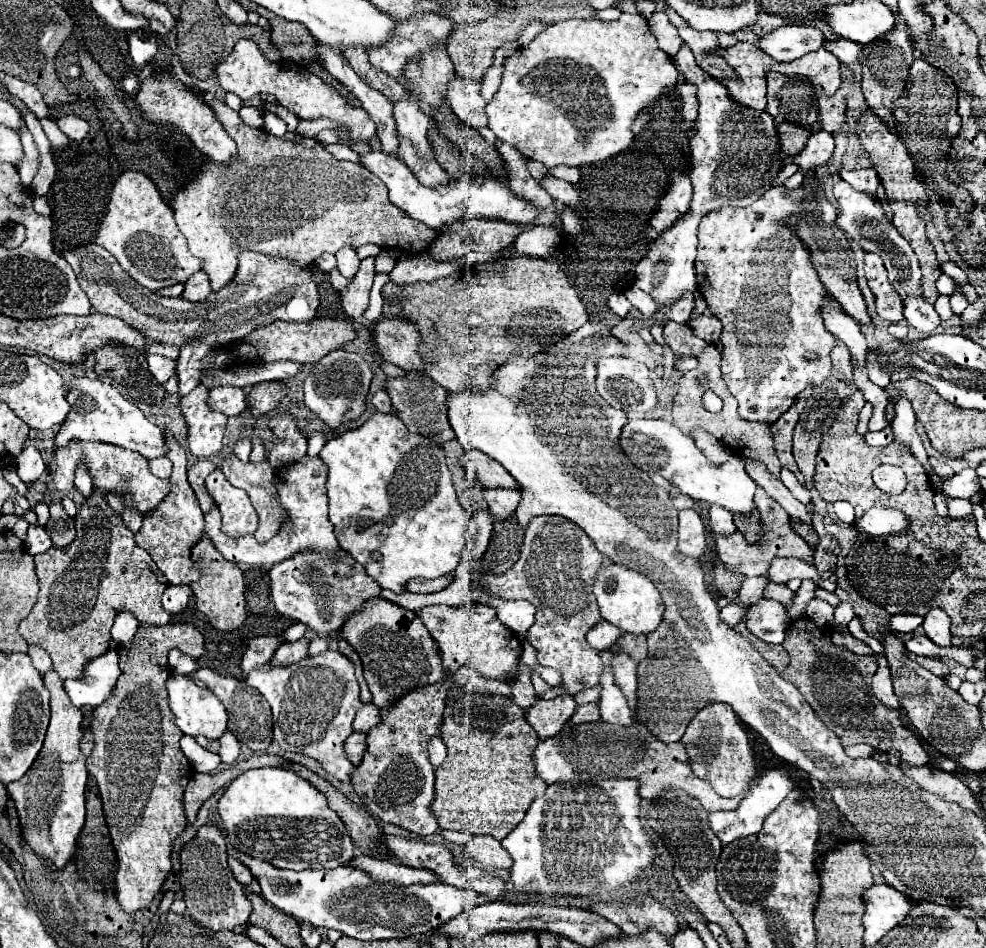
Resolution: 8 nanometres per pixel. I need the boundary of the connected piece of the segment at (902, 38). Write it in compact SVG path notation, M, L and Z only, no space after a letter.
M905 23L895 25L895 29L889 35L885 35L885 39L881 39L879 43L911 43L911 37L909 37L909 31L907 31Z

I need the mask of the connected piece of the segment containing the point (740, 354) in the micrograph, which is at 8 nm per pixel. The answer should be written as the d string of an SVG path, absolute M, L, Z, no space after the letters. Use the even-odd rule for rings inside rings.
M779 185L769 189L749 207L721 207L707 213L699 223L695 275L709 313L723 323L723 381L739 403L739 415L747 421L777 421L807 385L819 387L833 369L831 349L835 347L837 337L829 335L821 315L827 291L811 263L811 251L805 247L795 227L781 223L785 217L801 213L803 199L803 185L789 191ZM749 287L781 287L785 299L789 299L789 323L793 323L793 327L789 327L789 343L777 351L777 359L773 359L769 371L761 371L761 375L749 371L745 347L737 343L737 331L733 331L733 311L741 307L741 295L745 295ZM807 353L815 353L817 357L807 359Z

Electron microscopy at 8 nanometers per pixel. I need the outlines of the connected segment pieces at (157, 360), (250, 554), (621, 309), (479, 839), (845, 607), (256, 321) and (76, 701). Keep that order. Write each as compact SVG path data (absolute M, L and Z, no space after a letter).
M147 355L149 371L155 375L159 383L165 383L169 377L177 375L177 361L161 357L161 355Z
M303 457L303 461L293 463L293 465L279 469L275 473L275 483L279 489L279 501L287 509L289 517L287 517L285 527L279 531L279 535L275 535L267 543L257 543L255 537L251 537L251 535L247 535L243 539L229 539L227 535L223 535L219 531L221 529L221 515L217 509L213 509L205 515L205 531L211 537L217 551L225 559L235 561L235 563L271 567L275 563L281 563L281 559L289 559L289 557L303 553L303 551L333 554L340 547L335 535L333 535L333 525L329 523L329 513L327 513L329 503L327 503L325 481L327 481L327 467L319 457L315 457L315 459Z
M613 295L609 299L609 307L619 315L619 317L625 317L625 313L631 309L631 303L627 301L625 295Z
M475 835L463 849L465 861L469 865L479 865L485 871L511 871L513 859L503 849L501 841L489 835Z
M841 603L841 605L835 609L835 623L837 623L837 625L847 625L853 617L855 617L855 613L853 613L853 607L851 607L849 603Z
M89 243L79 249L63 253L67 263L73 267L81 289L87 293L93 309L103 315L113 315L137 327L153 343L167 343L183 347L193 341L201 341L209 347L223 347L239 341L261 325L275 321L289 323L311 323L320 304L316 283L309 269L301 269L287 259L273 259L255 251L243 251L239 255L239 269L229 287L201 303L185 301L183 297L159 297L153 291L145 291L135 279L131 279L117 263L117 259L101 245Z
M109 649L87 663L81 681L65 681L65 691L75 707L97 707L109 699L119 675L119 655Z

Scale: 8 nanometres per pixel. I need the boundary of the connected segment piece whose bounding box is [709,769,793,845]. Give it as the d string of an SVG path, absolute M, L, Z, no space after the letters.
M773 769L773 771L765 771L759 775L759 783L757 787L753 787L745 797L743 801L739 803L739 807L735 811L725 811L725 813L711 813L709 815L709 827L713 829L713 833L721 839L723 845L739 839L739 837L747 837L747 835L753 835L761 829L765 817L781 803L781 799L787 797L787 793L791 791L793 783L789 779L789 775L781 769Z

